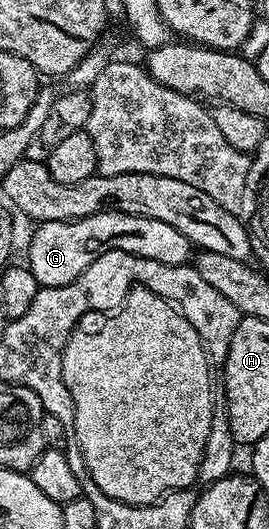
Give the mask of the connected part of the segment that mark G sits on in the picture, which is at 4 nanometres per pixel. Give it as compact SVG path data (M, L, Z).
M104 211L94 213L88 217L78 217L76 221L40 221L34 226L35 234L27 245L27 258L25 264L33 271L40 287L65 287L81 275L103 253L109 251L125 251L136 253L138 257L145 259L157 259L157 263L169 263L170 265L185 265L192 260L193 246L177 227L169 227L169 223L161 223L161 219L149 219L139 217L136 213L121 213L118 211Z

